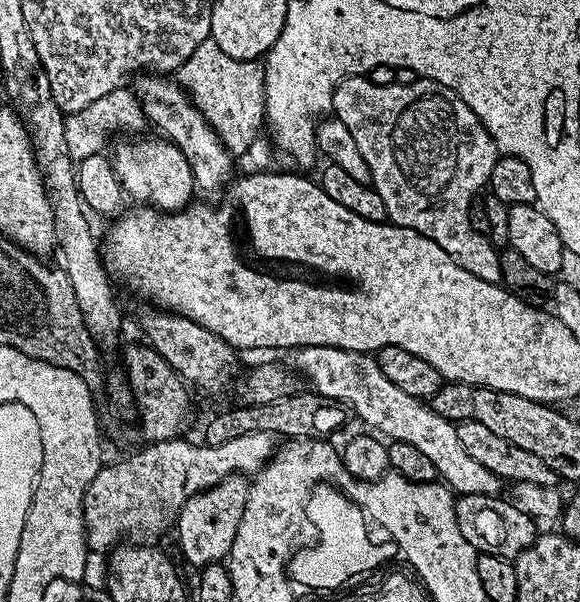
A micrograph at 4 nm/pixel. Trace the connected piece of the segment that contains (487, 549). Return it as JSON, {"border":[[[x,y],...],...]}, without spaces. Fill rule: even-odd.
{"border":[[[483,494],[458,495],[455,500],[455,518],[459,534],[479,554],[501,556],[513,560],[527,546],[531,546],[539,535],[538,521],[527,515],[512,499],[501,500],[500,495],[484,496]]]}

